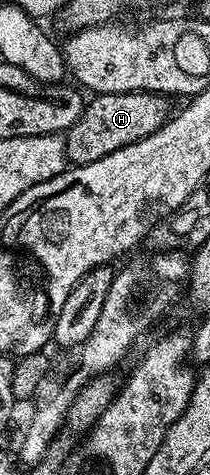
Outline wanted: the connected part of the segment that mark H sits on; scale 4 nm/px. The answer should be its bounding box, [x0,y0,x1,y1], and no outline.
[64,92,171,166]

